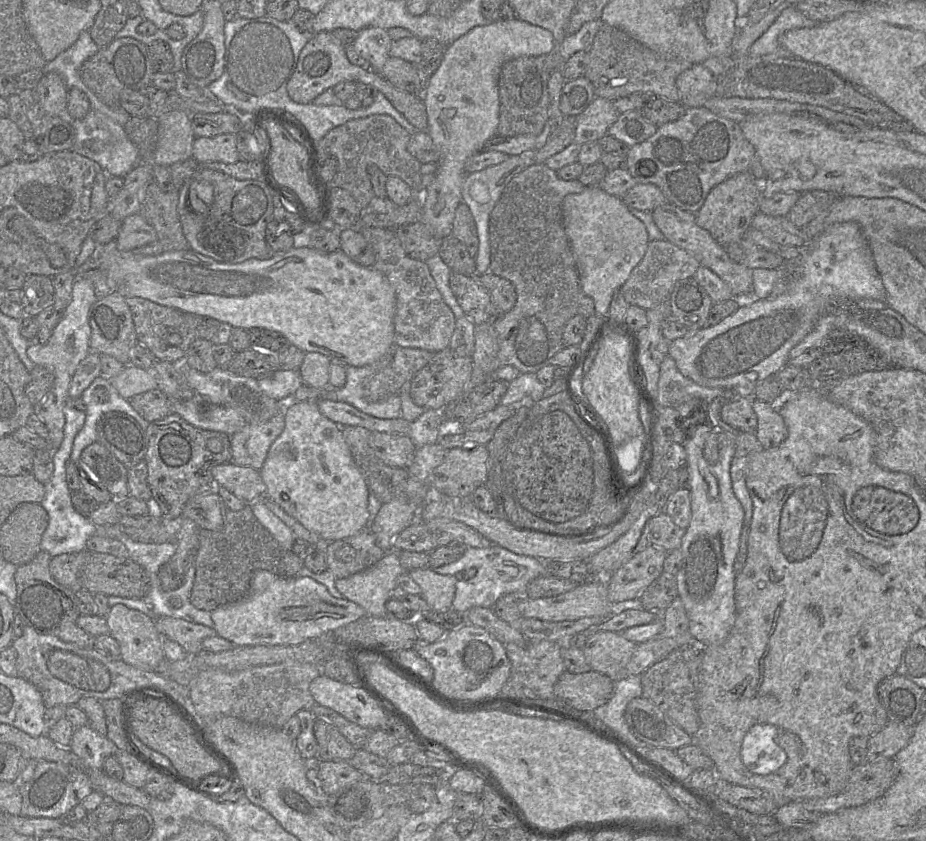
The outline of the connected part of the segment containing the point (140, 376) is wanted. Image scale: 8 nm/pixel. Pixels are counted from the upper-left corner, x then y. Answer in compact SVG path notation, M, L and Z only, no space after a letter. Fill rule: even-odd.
M132 364L125 365L118 375L108 380L118 393L127 400L137 394L158 388L157 381L153 375L147 370Z

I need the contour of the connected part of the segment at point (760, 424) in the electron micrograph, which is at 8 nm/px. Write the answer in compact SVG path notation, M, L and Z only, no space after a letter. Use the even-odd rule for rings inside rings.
M754 400L753 409L757 415L755 435L761 448L771 449L779 446L787 438L788 430L778 409L760 400Z

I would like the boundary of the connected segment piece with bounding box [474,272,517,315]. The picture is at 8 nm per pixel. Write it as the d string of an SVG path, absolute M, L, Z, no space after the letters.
M491 272L474 276L489 292L496 315L510 311L516 302L517 294L514 285Z

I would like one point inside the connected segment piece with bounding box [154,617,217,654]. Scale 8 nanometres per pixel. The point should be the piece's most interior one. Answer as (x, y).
(188, 635)

